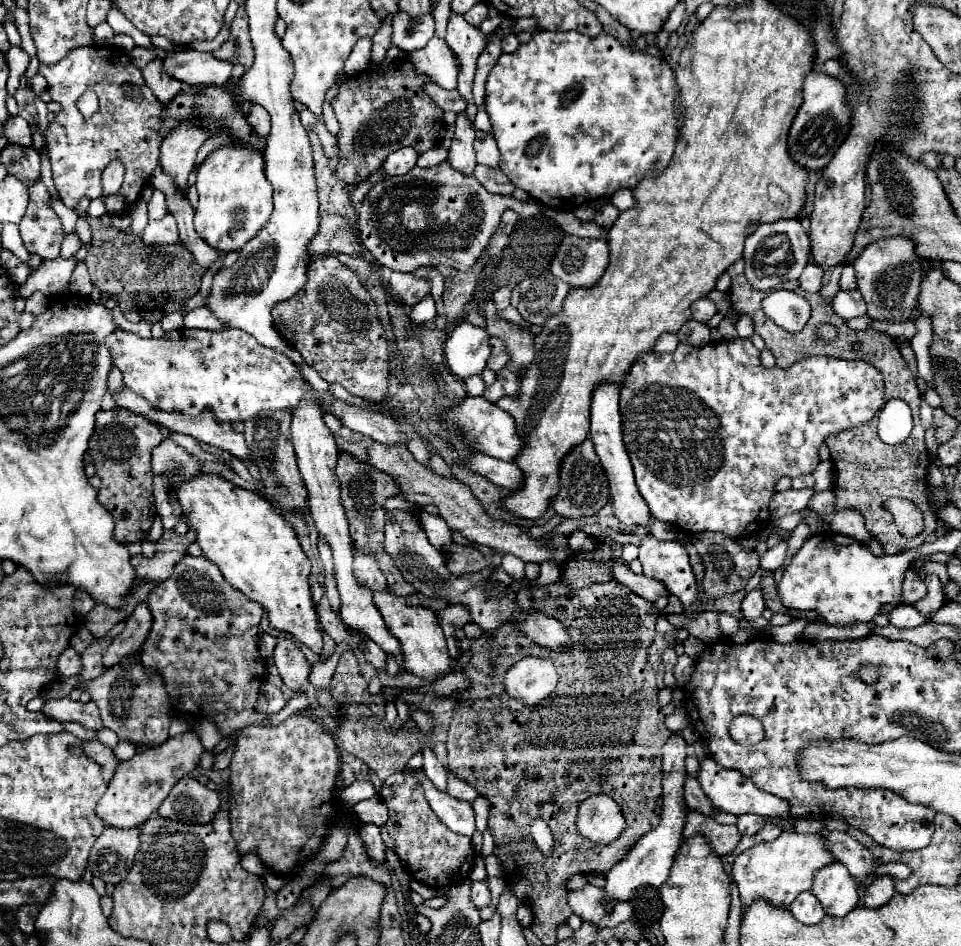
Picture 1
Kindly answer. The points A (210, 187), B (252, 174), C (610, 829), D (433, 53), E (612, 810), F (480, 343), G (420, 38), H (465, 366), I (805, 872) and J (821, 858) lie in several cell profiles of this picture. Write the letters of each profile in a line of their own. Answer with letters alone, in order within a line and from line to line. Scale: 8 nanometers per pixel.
A B
C E
D
F H
G
I J

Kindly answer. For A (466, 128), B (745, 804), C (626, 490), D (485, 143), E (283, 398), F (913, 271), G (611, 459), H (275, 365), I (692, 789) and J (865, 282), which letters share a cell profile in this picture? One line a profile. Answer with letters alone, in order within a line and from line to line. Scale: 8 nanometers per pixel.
A
B
C G
D
E H
F J
I

